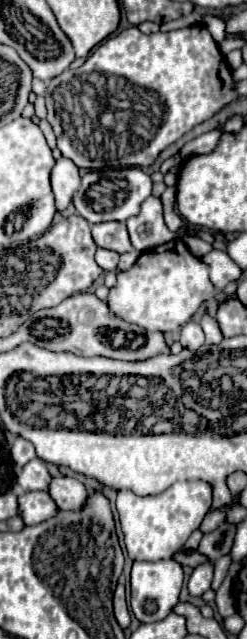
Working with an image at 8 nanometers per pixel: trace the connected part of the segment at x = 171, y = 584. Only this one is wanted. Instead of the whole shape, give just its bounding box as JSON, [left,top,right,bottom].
[131,560,183,622]

